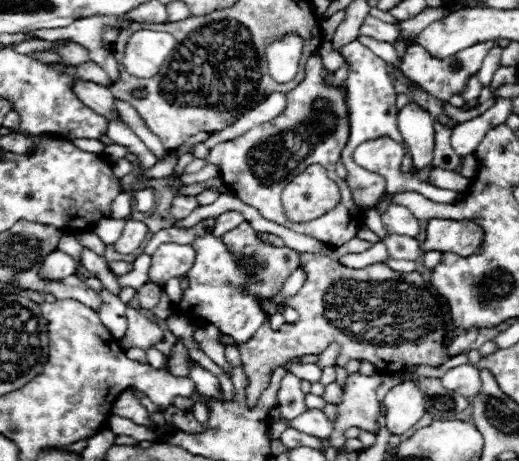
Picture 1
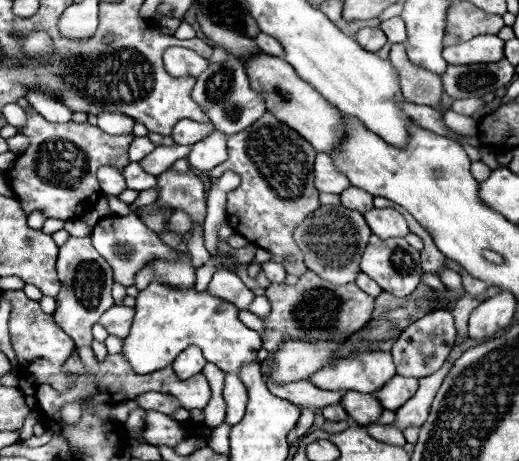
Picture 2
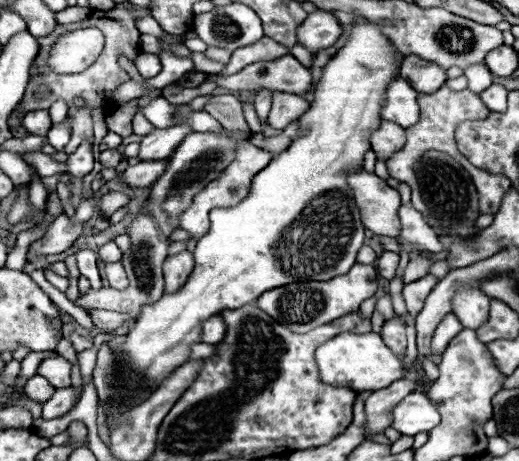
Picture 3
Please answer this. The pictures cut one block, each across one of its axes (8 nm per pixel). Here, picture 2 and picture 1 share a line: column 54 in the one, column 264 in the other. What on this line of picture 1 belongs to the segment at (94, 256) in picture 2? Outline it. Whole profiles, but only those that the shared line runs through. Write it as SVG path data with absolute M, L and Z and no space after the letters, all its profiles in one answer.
M214 234L198 236L190 244L196 250L196 260L194 260L192 270L186 274L190 284L184 290L182 302L178 304L180 310L176 312L188 318L206 318L222 334L232 336L236 344L244 344L266 322L266 312L260 308L260 296L244 292L248 276L256 268L254 266L246 268L244 262L236 262L234 254L228 250L222 238Z

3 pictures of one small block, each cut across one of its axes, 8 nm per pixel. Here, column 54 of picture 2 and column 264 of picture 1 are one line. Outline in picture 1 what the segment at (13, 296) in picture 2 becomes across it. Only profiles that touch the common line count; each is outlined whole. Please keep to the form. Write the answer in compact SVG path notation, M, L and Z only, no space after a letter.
M300 254L300 268L306 272L306 280L300 288L300 292L290 298L286 304L296 308L300 318L294 324L284 324L278 332L270 328L270 322L266 320L264 326L244 344L238 346L242 356L242 366L248 378L246 384L246 406L254 406L262 390L270 384L272 368L284 364L288 358L300 356L300 354L322 354L330 342L340 344L340 356L336 360L338 366L344 366L350 358L366 358L370 360L376 370L388 370L398 372L406 366L416 364L442 364L448 360L446 356L446 330L448 330L448 314L444 310L444 304L440 298L430 292L430 288L424 286L424 278L418 272L394 272L384 264L372 264L362 270L346 268L340 262L330 260L322 254Z

